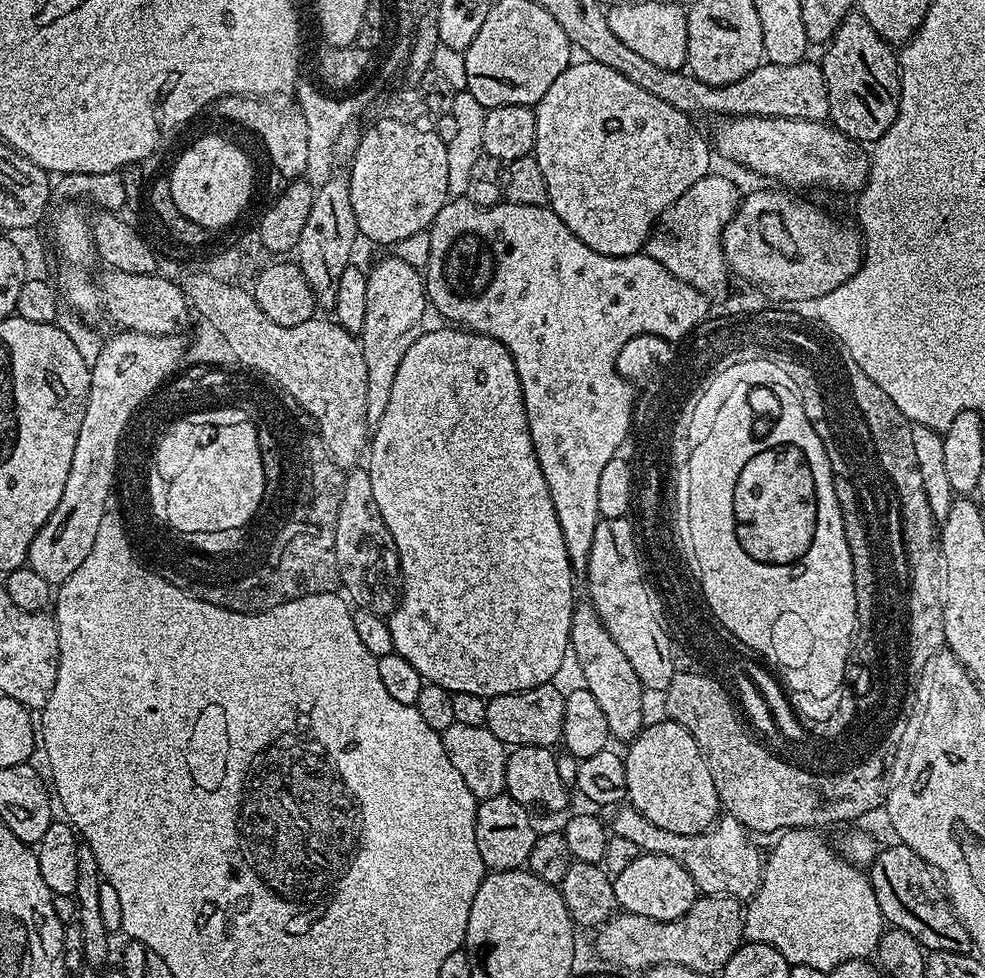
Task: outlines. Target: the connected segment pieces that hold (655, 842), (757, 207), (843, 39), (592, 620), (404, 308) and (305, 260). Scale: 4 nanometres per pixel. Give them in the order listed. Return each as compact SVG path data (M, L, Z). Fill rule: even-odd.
M620 806L615 809L616 817L610 820L611 835L627 838L629 842L634 842L634 846L640 848L641 853L662 854L662 858L674 858L678 866L682 866L694 878L694 886L697 893L706 896L732 896L734 899L747 902L755 896L760 888L760 883L764 877L764 860L762 852L752 845L753 837L748 829L743 828L733 816L724 814L717 819L712 827L705 832L698 834L673 834L672 831L664 829L662 826L654 826L650 818L643 816L638 809L631 806Z
M760 188L745 195L736 205L736 213L724 228L720 241L724 260L733 277L741 276L757 284L767 295L773 296L788 290L788 252L804 252L804 260L818 260L818 284L824 284L824 292L838 290L860 268L864 260L862 237L851 223L843 224L824 208L808 200L795 200L791 191L767 192ZM772 250L786 250L774 252ZM750 264L758 264L758 270L750 274Z
M853 10L840 23L823 52L822 67L829 91L827 119L832 127L857 142L882 138L890 130L900 105L900 62L893 45L880 37L860 11Z
M590 602L577 603L572 609L572 639L570 652L576 656L576 664L584 675L583 687L594 694L598 706L602 706L602 714L606 714L606 726L613 737L616 736L623 742L631 742L645 727L644 720L644 696L646 689L640 683L638 674L634 674L634 666L626 659L626 654L610 638L602 618L596 613L596 608Z
M388 254L385 260L369 267L367 273L366 323L358 339L362 358L366 358L366 418L369 425L375 426L382 422L382 414L386 414L390 390L394 390L394 378L398 366L402 366L402 358L406 358L406 350L425 331L424 311L429 311L430 305L421 269L402 262L395 254Z
M347 175L332 176L324 185L316 188L316 197L310 206L310 218L306 218L306 227L302 238L298 238L294 249L295 263L299 264L302 274L312 287L317 305L321 309L331 310L338 298L338 282L342 279L342 270L353 263L352 247L358 241L354 206L350 206L350 186Z

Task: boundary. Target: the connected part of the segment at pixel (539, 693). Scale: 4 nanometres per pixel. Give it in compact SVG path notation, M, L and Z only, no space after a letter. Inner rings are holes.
M555 683L534 686L530 690L522 690L514 694L502 694L493 696L488 700L486 706L486 727L494 738L498 738L506 746L538 746L539 748L552 748L561 743L560 735L562 734L562 718L566 714L564 705L565 693L556 689Z

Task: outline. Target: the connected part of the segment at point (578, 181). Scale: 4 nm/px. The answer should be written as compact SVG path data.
M589 58L581 60L581 64L572 62L568 65L568 68L562 74L559 74L558 78L555 78L554 84L546 90L545 96L535 105L536 146L534 155L539 168L542 170L542 178L546 178L548 204L552 211L558 214L558 218L562 218L562 222L569 230L578 238L582 238L582 242L586 242L586 246L590 246L590 250L594 250L598 254L635 256L647 245L648 235L655 228L657 218L671 204L678 202L678 198L682 198L682 194L686 194L686 190L690 190L690 186L694 186L694 182L698 182L698 178L709 175L711 168L708 167L712 164L714 152L706 139L705 133L703 136L692 125L694 120L691 115L675 109L669 102L656 98L654 94L647 93L646 90L642 90L641 86L636 86L634 82L630 82L629 78L624 78L616 70Z

